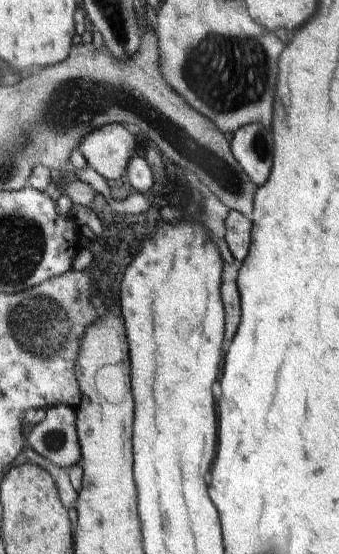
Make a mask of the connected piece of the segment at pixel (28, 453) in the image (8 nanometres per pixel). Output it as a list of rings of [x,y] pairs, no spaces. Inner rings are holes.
[[[25,445],[25,447],[21,449],[21,453],[19,453],[19,461],[25,463],[25,459],[27,459],[27,465],[37,465],[39,469],[43,469],[43,471],[51,477],[51,481],[55,483],[57,495],[59,495],[59,503],[61,503],[65,509],[71,509],[71,507],[75,505],[75,501],[77,501],[77,493],[71,489],[65,469],[59,469],[59,467],[55,467],[53,463],[49,463],[47,459],[39,457],[39,455],[37,455],[31,447],[27,447],[27,445]]]

